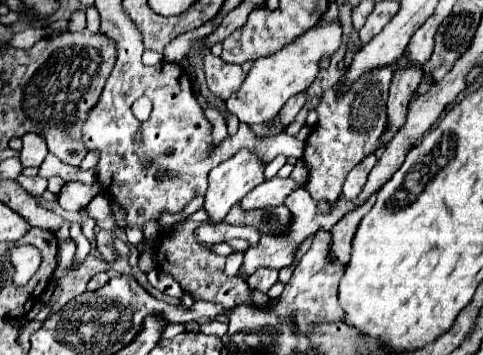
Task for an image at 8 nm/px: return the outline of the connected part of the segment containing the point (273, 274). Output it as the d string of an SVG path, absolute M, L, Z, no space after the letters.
M261 267L261 269L257 269L257 271L247 279L247 283L249 283L251 289L257 289L257 291L261 291L261 293L267 293L269 287L271 287L273 283L277 283L277 275L279 275L279 269Z

